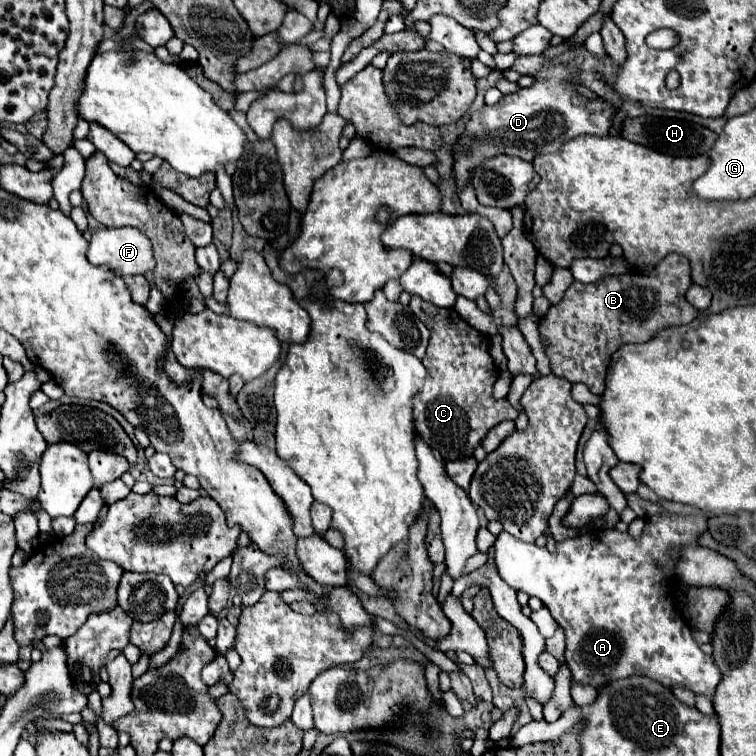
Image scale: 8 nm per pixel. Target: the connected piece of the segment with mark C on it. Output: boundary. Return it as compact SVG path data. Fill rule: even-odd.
M418 296L410 298L412 312L424 320L430 330L430 342L422 364L428 376L422 380L414 402L414 426L418 434L436 448L444 460L472 456L490 428L502 420L516 420L518 412L506 400L492 396L492 386L498 380L498 368L488 354L488 336L460 320L454 308L436 308Z

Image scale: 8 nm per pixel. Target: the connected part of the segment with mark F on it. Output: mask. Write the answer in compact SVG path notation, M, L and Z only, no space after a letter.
M100 228L92 234L90 248L88 248L88 260L96 266L112 266L116 274L128 276L128 274L148 274L156 266L156 260L152 256L152 244L148 236L144 236L136 228Z

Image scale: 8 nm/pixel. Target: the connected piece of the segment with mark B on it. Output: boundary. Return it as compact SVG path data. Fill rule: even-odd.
M668 254L650 274L642 272L626 272L622 276L606 276L604 280L598 280L596 284L582 284L578 280L572 282L572 286L566 290L560 304L550 306L548 314L540 320L540 334L548 338L546 356L550 360L552 374L564 380L570 380L572 384L582 382L590 388L592 394L604 392L604 380L606 370L610 364L612 354L626 342L648 342L658 330L676 326L676 324L688 324L698 316L698 310L688 304L686 308L686 288L692 286L690 278L690 264L686 268L686 258L680 254Z

